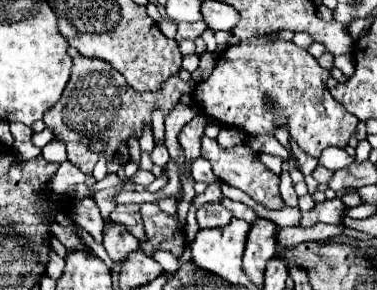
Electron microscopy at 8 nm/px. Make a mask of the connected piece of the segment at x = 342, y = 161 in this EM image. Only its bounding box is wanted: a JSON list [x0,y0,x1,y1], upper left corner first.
[318,147,355,171]

